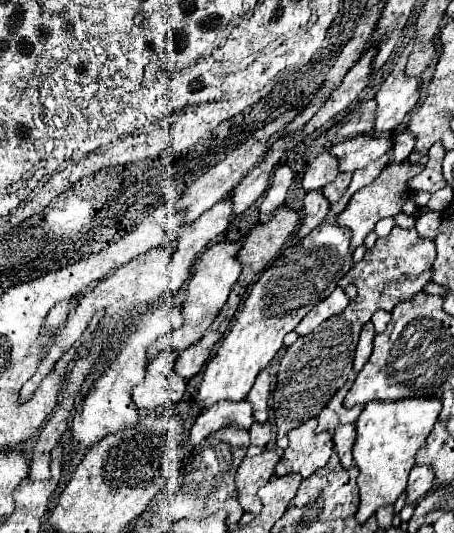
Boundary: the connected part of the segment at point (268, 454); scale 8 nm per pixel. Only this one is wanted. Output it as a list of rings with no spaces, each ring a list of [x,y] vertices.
[[[265,450],[263,454],[245,458],[241,462],[235,476],[235,486],[239,492],[239,502],[245,512],[251,514],[261,512],[261,500],[257,498],[257,490],[271,480],[277,462],[279,462],[279,454],[275,450]]]

